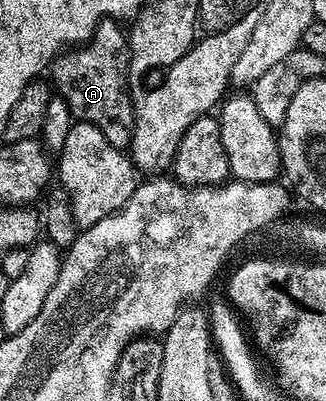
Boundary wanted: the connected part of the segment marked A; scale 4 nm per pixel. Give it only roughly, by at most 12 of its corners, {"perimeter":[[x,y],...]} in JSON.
{"perimeter":[[103,19],[49,68],[80,122],[128,150],[129,35]]}

